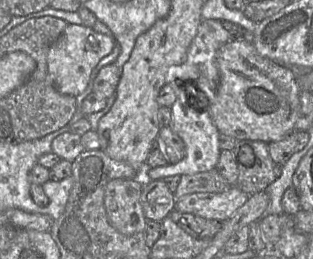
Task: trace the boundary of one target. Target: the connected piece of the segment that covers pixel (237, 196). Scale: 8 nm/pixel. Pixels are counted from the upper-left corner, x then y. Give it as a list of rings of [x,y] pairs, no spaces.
[[[237,186],[221,193],[193,193],[177,198],[175,210],[224,222],[247,202],[249,196]]]

